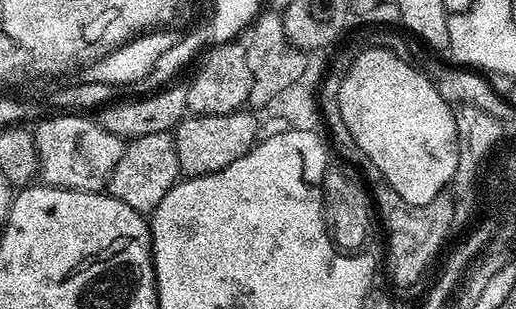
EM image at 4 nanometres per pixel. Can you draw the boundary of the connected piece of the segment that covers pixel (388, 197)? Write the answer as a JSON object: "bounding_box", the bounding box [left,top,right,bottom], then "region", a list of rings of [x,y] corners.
{"bounding_box":[365,173,453,285],"region":[[[378,173],[366,174],[365,184],[377,206],[377,217],[383,220],[387,232],[387,269],[395,285],[411,285],[427,269],[427,264],[439,253],[443,240],[451,233],[453,201],[450,196],[440,195],[429,205],[410,205],[401,195],[392,193],[389,183]]]}

